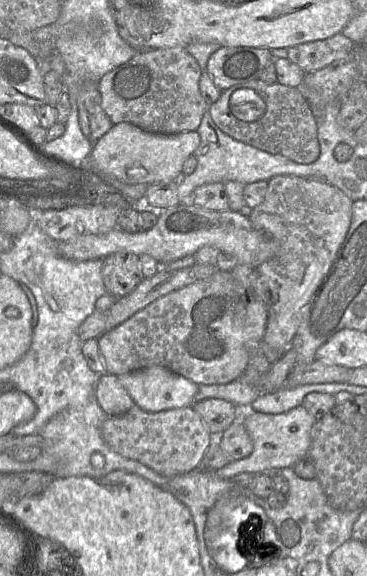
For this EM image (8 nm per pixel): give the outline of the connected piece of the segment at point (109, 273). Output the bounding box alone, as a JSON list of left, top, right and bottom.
[102,252,144,297]

